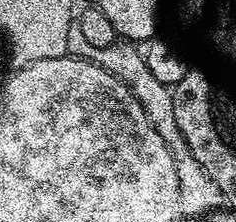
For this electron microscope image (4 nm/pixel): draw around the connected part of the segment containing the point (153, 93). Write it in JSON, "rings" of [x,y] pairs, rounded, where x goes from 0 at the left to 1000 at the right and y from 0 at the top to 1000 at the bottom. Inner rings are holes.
{"rings":[[[309,81],[284,122],[275,234],[309,261],[394,270],[394,284],[441,297],[458,324],[492,338],[530,374],[576,446],[593,455],[593,482],[606,491],[631,572],[653,581],[665,608],[674,608],[699,667],[712,671],[729,698],[750,797],[792,797],[792,788],[805,788],[805,797],[835,806],[835,797],[864,788],[864,775],[826,748],[809,721],[784,626],[771,617],[771,604],[754,595],[754,568],[742,563],[729,396],[712,378],[661,365],[657,347],[640,333],[640,311],[623,302],[610,234],[568,189],[530,185],[517,194],[483,194],[445,216],[411,216],[381,203],[326,86]],[[775,770],[792,770],[792,788],[775,788]]]}

